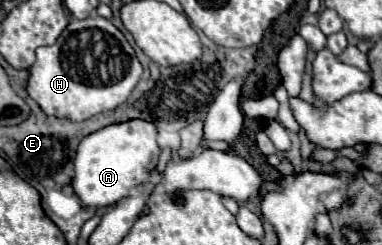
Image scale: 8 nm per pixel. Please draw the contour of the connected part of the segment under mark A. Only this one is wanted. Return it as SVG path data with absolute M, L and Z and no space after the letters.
M135 118L119 124L109 124L81 140L75 158L73 190L85 208L115 204L121 198L129 196L133 188L147 182L149 172L157 166L159 152L157 128L153 122Z

